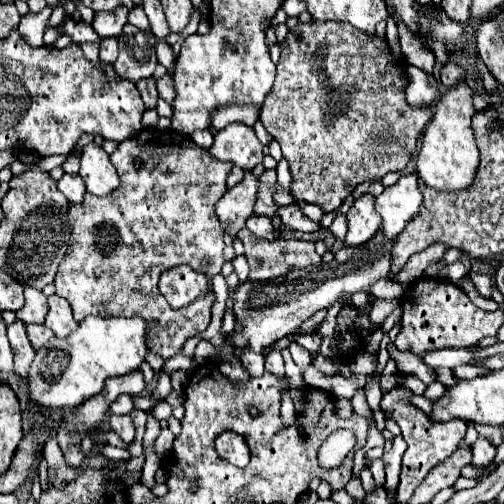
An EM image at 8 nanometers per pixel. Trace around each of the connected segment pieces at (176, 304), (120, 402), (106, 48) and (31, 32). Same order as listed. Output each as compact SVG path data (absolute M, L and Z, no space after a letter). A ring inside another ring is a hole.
M178 266L166 270L160 276L160 292L168 300L168 304L178 310L186 306L186 302L194 302L200 296L208 294L208 282L204 274L198 274L190 266Z
M122 394L112 404L112 414L128 414L132 410L132 396Z
M104 38L100 42L100 56L102 56L102 62L114 62L118 56L118 40L116 38Z
M46 6L42 12L38 14L32 14L28 12L26 16L22 16L20 20L20 26L18 26L18 32L22 34L22 38L30 44L30 46L42 46L44 44L44 30L46 30L46 24L48 24L48 18L52 14L52 6Z

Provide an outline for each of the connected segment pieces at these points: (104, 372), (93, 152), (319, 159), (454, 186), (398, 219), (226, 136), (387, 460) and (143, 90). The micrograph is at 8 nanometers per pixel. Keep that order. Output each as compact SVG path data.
M86 316L78 330L66 338L54 338L36 352L28 372L28 394L42 406L66 408L80 406L90 396L98 394L104 380L124 376L136 370L148 354L148 326L140 316L132 318L98 318Z
M94 142L82 148L82 166L78 174L86 182L86 190L96 196L106 196L120 184L118 172L112 166L110 156L104 152L102 146Z
M346 22L312 24L310 48L310 38L304 40L296 32L288 32L282 42L276 82L260 108L260 122L282 146L282 154L290 162L296 200L320 204L324 212L332 212L358 184L406 168L416 138L430 120L430 110L410 108L404 98L404 84L402 66L378 36L370 38Z
M458 84L450 88L446 94L442 94L434 106L434 116L424 132L424 144L416 162L420 178L424 180L426 186L434 190L444 192L464 190L476 178L480 154L472 132L472 114L474 114L472 94L474 92L468 84Z
M418 174L400 176L394 186L384 188L380 196L376 196L376 210L382 216L382 232L386 238L396 238L408 220L418 212L422 204L422 192L418 190Z
M232 122L224 130L218 130L210 154L222 162L240 166L242 170L252 170L264 158L262 142L256 138L254 128L242 122Z
M396 436L394 442L392 442L392 450L388 454L384 454L384 466L386 466L386 492L388 496L392 496L398 488L398 476L400 476L400 462L402 462L402 456L404 456L404 450L406 450L406 442Z
M142 78L138 80L136 84L146 108L156 108L156 100L158 100L158 90L156 90L156 84L154 84L154 78Z

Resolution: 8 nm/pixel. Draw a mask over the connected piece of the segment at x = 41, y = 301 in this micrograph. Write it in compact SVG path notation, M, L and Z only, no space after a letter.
M26 286L26 288L24 288L24 298L26 298L26 304L24 304L24 308L20 308L20 310L16 312L16 316L18 316L20 320L24 320L26 324L30 324L30 322L42 324L46 312L48 312L48 300L46 300L44 292Z

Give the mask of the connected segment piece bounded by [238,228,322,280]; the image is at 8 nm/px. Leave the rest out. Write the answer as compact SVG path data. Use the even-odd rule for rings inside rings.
M246 228L238 232L246 248L246 260L250 264L250 280L272 280L288 272L290 268L306 268L322 264L322 256L316 254L312 242L282 240L272 242L254 238Z

